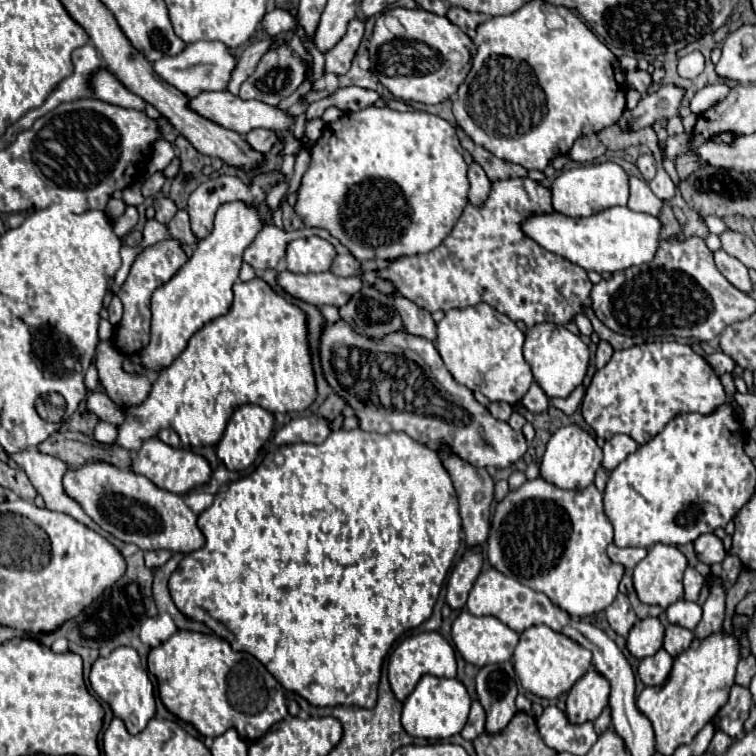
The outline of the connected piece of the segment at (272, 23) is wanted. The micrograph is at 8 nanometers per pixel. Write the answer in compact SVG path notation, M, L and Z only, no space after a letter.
M271 9L263 17L263 29L271 37L283 31L297 31L297 17L289 9Z

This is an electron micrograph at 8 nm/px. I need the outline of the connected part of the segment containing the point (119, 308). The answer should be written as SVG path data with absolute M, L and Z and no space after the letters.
M113 297L111 299L111 305L109 305L109 323L111 325L117 325L121 321L121 315L123 315L123 305L119 301L119 297Z

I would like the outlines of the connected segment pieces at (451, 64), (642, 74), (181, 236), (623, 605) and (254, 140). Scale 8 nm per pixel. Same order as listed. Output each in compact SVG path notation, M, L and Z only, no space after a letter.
M389 9L385 15L395 15L405 27L405 37L395 37L385 27L385 17L375 21L373 37L369 41L371 69L379 83L385 85L397 99L417 101L425 105L437 105L449 99L467 77L471 69L473 41L447 17L429 13L425 9Z
M635 69L635 71L625 73L625 81L627 81L627 85L629 85L631 89L637 89L641 95L645 95L645 93L647 93L647 87L649 87L649 83L651 83L651 75L649 75L647 71Z
M177 211L177 215L167 223L167 229L169 229L169 235L185 245L197 245L197 239L195 235L191 233L191 227L189 227L189 215L187 211Z
M623 593L617 595L617 599L605 609L605 613L607 613L607 621L609 621L611 629L621 637L625 637L637 621L637 615L629 605L627 595L623 595Z
M253 129L245 135L245 139L251 143L253 149L267 153L279 141L279 135L275 131L269 131L269 129Z

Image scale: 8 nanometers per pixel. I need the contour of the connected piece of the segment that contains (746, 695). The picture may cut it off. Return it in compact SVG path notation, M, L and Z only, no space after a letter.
M735 683L731 687L729 701L719 709L717 717L713 719L715 727L721 729L721 731L725 731L727 735L735 737L737 733L743 731L743 723L749 717L751 705L753 705L753 699L751 699L749 687L743 687L743 685Z

